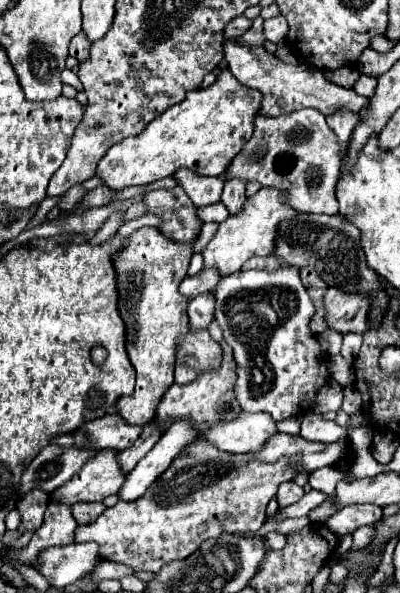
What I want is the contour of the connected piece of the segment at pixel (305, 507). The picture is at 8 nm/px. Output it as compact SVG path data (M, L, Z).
M312 489L312 491L308 491L298 503L294 503L294 505L290 505L290 507L286 507L286 509L280 509L278 511L278 519L282 521L282 519L290 519L290 517L306 517L318 503L324 503L328 497L322 493L322 491L316 491L316 489Z

